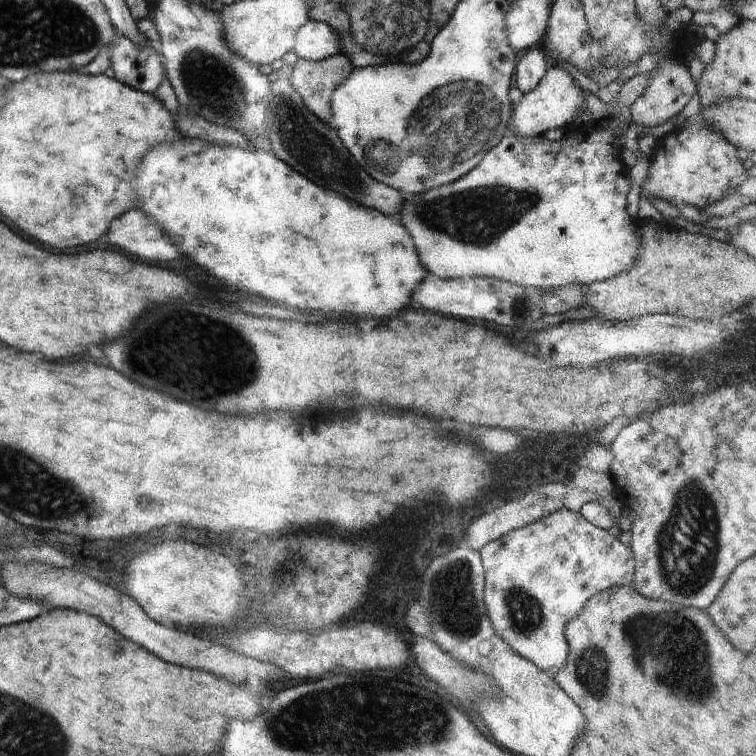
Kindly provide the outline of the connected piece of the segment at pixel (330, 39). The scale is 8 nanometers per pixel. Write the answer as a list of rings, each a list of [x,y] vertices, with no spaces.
[[[310,20],[297,32],[293,51],[314,62],[340,54],[341,42],[330,25]]]

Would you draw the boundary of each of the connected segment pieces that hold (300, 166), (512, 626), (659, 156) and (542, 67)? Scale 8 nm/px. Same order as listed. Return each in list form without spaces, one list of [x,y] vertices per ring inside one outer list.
[[[288,79],[274,81],[268,89],[267,113],[270,117],[269,139],[276,157],[283,160],[290,168],[297,170],[302,176],[314,184],[334,190],[348,200],[356,201],[366,208],[374,208],[390,217],[398,218],[400,208],[404,204],[405,195],[398,189],[379,183],[366,174],[346,150],[337,130],[316,118],[303,103],[300,95],[292,88]]]
[[[560,508],[556,512],[544,515],[540,520],[532,524],[523,526],[519,529],[512,529],[509,533],[504,534],[500,538],[489,542],[482,548],[482,564],[485,570],[485,585],[483,588],[483,601],[487,615],[490,617],[491,623],[494,625],[495,631],[506,641],[511,649],[514,649],[520,656],[527,658],[533,662],[540,670],[551,674],[561,669],[567,661],[569,653],[569,646],[565,638],[565,628],[570,620],[577,616],[585,604],[589,601],[590,597],[595,594],[601,593],[603,590],[613,588],[614,585],[630,585],[633,582],[635,571],[635,556],[629,546],[624,545],[616,536],[616,531],[598,528],[590,524],[583,516],[582,513],[575,513],[567,508]]]
[[[690,119],[685,127],[674,129],[659,139],[649,158],[650,173],[641,186],[640,198],[650,201],[649,195],[674,205],[698,209],[718,202],[749,177],[742,160],[736,155],[736,149],[704,119]]]
[[[539,49],[527,50],[520,58],[515,68],[514,84],[521,90],[522,94],[534,90],[546,74],[548,66],[544,53]]]

